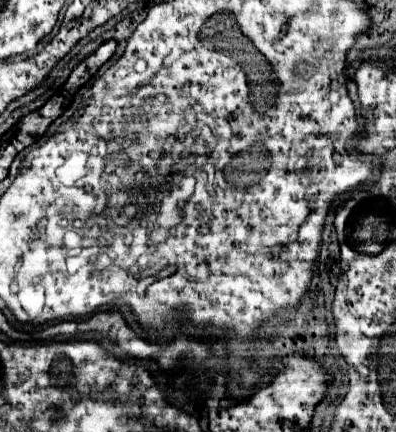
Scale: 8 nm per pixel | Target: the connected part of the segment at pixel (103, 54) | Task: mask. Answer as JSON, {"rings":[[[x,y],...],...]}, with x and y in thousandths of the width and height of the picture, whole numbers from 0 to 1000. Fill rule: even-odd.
{"rings":[[[275,93],[237,127],[227,127],[217,141],[253,141],[253,150],[263,146],[263,137],[278,137],[288,125],[295,109],[295,97],[290,93]]]}

